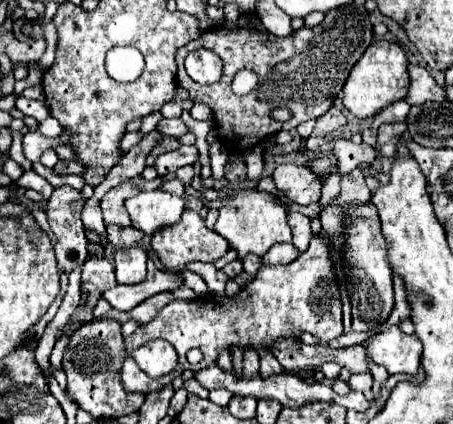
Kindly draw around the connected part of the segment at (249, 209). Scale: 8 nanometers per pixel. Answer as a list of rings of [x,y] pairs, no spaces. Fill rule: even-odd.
[[[243,184],[229,194],[227,204],[219,208],[215,232],[221,234],[229,242],[229,246],[237,250],[239,258],[243,258],[249,252],[263,256],[273,244],[291,242],[291,228],[287,224],[285,204],[275,202],[271,194],[259,192],[253,184]]]

